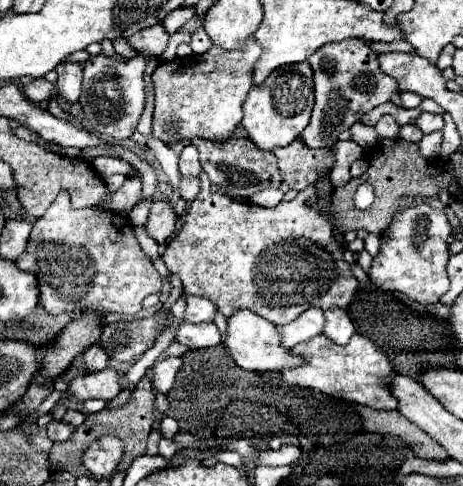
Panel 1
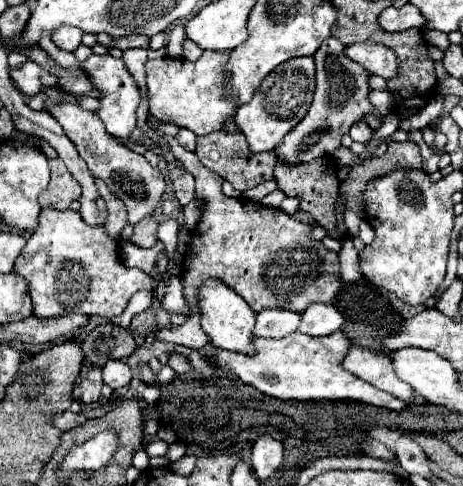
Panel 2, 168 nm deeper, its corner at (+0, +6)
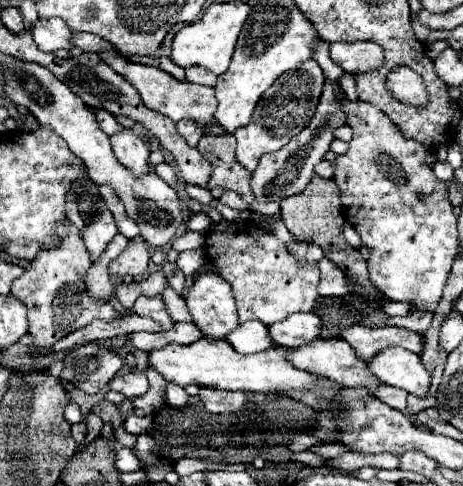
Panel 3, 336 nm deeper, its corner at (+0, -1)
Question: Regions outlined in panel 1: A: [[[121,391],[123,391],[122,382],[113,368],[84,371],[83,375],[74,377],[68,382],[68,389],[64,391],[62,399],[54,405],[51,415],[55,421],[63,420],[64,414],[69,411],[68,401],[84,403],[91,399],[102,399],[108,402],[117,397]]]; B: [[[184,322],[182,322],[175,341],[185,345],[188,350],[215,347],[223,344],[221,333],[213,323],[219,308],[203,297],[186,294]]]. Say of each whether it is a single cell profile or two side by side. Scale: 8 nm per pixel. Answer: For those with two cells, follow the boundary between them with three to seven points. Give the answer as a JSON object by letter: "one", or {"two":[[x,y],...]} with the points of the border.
{"A":"one","B":{"two":[[184,322],[198,322],[212,322]]}}

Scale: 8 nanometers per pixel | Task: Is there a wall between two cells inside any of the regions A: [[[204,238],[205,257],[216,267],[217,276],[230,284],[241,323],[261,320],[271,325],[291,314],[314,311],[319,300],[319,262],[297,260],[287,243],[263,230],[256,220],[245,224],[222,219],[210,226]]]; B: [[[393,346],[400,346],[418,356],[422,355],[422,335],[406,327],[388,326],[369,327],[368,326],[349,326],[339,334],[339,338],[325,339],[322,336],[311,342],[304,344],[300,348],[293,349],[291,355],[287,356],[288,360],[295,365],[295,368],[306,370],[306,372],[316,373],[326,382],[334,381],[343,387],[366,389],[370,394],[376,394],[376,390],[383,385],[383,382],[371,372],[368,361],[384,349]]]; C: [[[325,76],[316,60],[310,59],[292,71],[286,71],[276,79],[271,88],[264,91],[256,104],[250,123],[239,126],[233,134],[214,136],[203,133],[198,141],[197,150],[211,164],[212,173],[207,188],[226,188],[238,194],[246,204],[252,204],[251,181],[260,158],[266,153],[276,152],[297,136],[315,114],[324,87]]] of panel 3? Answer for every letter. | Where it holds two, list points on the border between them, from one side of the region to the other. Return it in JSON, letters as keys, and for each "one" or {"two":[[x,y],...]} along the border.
{"A":"one","B":{"two":[[338,338],[344,339],[366,361]]},"C":{"two":[[233,135],[236,141],[234,152],[236,158],[249,171],[253,172]]}}

